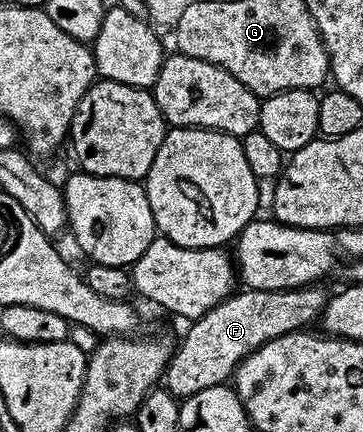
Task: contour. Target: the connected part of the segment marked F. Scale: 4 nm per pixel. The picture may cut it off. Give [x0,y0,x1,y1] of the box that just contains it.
[166,286,328,398]

